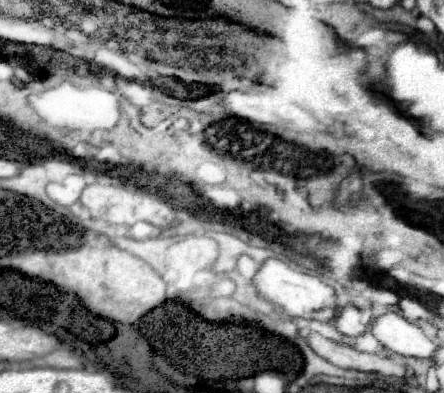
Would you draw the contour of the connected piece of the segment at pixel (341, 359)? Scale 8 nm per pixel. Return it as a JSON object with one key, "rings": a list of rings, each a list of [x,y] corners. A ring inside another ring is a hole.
{"rings":[[[302,330],[300,332],[310,348],[320,354],[322,358],[326,358],[328,362],[340,366],[340,368],[354,368],[354,370],[366,370],[366,372],[380,372],[384,376],[404,376],[404,366],[396,360],[384,358],[384,356],[376,356],[376,354],[366,354],[366,352],[358,352],[352,346],[346,344],[338,344],[334,340],[328,340],[312,330]]]}

